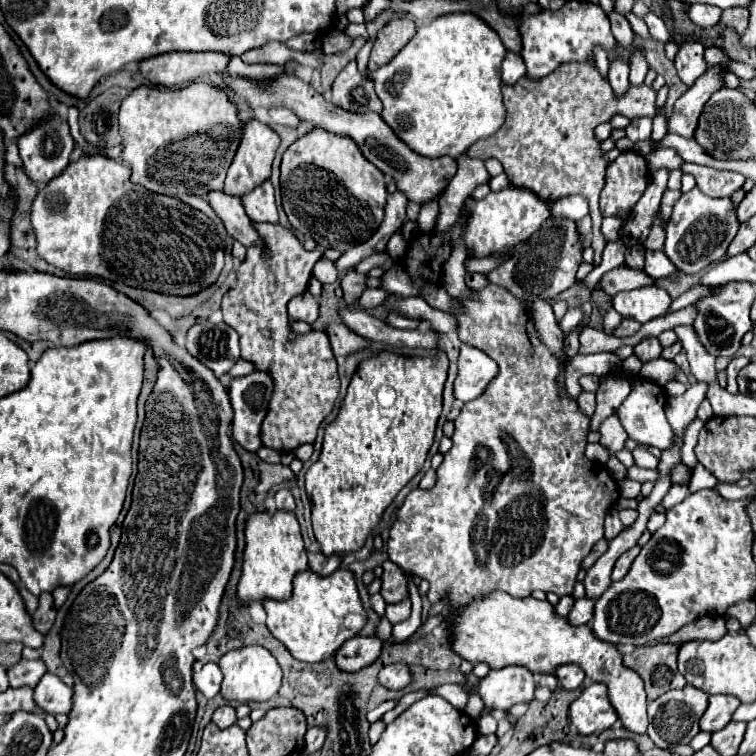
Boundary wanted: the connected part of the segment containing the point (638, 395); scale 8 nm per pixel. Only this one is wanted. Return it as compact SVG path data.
M633 378L631 392L625 398L625 402L621 402L621 406L619 406L619 420L625 426L625 432L629 434L631 440L635 440L639 444L657 446L659 450L665 450L671 446L673 430L665 418L665 398L667 396L661 386L653 384L651 380L645 380L645 378Z

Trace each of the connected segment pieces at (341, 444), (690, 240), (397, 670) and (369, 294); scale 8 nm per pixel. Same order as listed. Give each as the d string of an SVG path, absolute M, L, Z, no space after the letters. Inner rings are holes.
M383 352L359 366L349 384L339 416L325 428L319 460L305 474L305 490L313 508L313 532L323 554L343 556L345 552L361 550L369 532L381 522L385 508L423 468L443 410L447 366L449 360L443 352L429 358L403 358L399 354Z
M693 188L691 192L685 192L673 208L671 220L667 224L667 240L663 252L679 270L695 274L725 256L725 250L735 238L737 230L739 222L729 198L709 198L699 188Z
M389 664L379 672L379 684L391 690L401 690L409 684L409 666L407 664Z
M367 288L367 290L363 292L363 296L359 298L359 306L361 306L363 310L367 310L367 308L375 308L375 306L381 306L381 304L387 300L387 296L389 296L389 292L385 292L385 290Z

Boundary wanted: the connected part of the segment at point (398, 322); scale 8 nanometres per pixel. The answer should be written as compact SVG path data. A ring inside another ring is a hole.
M389 314L387 316L387 322L393 326L393 328L417 328L419 326L419 320L409 320L409 318L403 318L399 314Z

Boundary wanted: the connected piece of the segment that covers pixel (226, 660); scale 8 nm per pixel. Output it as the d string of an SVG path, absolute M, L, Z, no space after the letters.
M243 646L243 648L235 648L227 654L223 654L223 658L219 660L219 668L223 672L223 682L221 682L221 696L225 702L265 702L271 700L279 688L281 688L281 680L283 680L283 670L277 662L277 658L273 658L273 654L269 654L269 650L265 650L263 646Z

